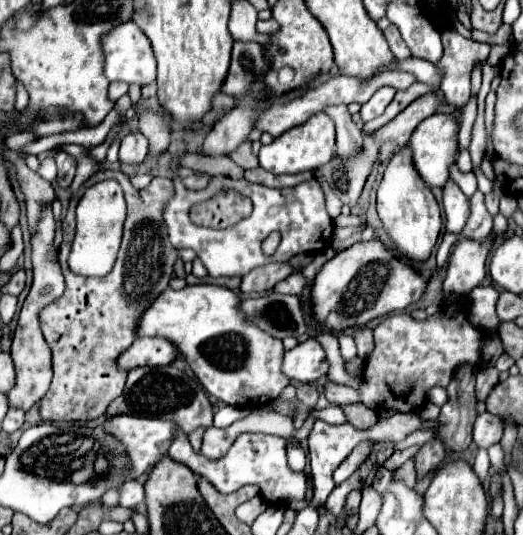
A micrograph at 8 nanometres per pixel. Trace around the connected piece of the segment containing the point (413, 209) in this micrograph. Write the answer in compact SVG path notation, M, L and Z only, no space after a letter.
M405 147L399 153L395 153L391 163L387 165L385 175L377 189L377 213L397 251L409 257L411 261L423 263L429 259L437 243L441 231L441 211L431 189L423 183L409 157L411 157L409 147Z

